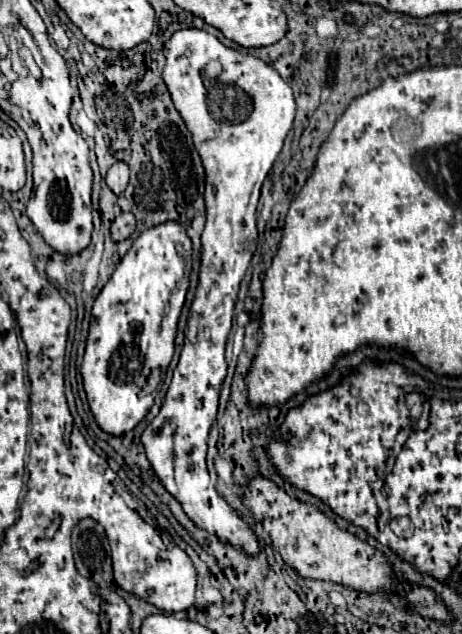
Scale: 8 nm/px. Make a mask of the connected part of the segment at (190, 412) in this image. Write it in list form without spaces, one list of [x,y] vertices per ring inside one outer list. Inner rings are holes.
[[[200,29],[176,31],[170,37],[170,41],[166,41],[164,55],[166,55],[166,67],[162,71],[164,83],[172,95],[172,101],[178,113],[182,115],[188,131],[194,137],[196,151],[206,171],[206,191],[204,191],[206,227],[202,231],[202,263],[200,263],[198,287],[196,287],[196,295],[190,307],[190,319],[186,327],[186,339],[184,339],[184,347],[180,353],[180,361],[174,369],[172,383],[166,391],[160,413],[146,427],[142,435],[142,443],[146,447],[146,455],[148,455],[148,461],[152,463],[154,473],[164,483],[168,493],[180,501],[182,509],[194,521],[194,525],[216,535],[220,541],[240,549],[244,555],[256,557],[260,553],[260,541],[256,533],[220,497],[208,475],[206,441],[208,441],[208,431],[216,419],[218,397],[220,397],[222,381],[226,377],[224,347],[228,341],[228,333],[232,329],[232,315],[234,315],[234,305],[236,305],[238,291],[240,291],[240,281],[244,279],[246,269],[256,251],[256,239],[258,239],[256,205],[260,197],[260,187],[270,167],[274,165],[278,153],[282,151],[284,137],[290,131],[292,121],[294,121],[296,103],[294,103],[290,85],[270,65],[266,65],[258,57],[242,55],[236,49],[224,47],[214,35],[206,31],[200,31]],[[212,61],[220,63],[222,67],[220,75],[208,73],[206,67],[210,67]]]

